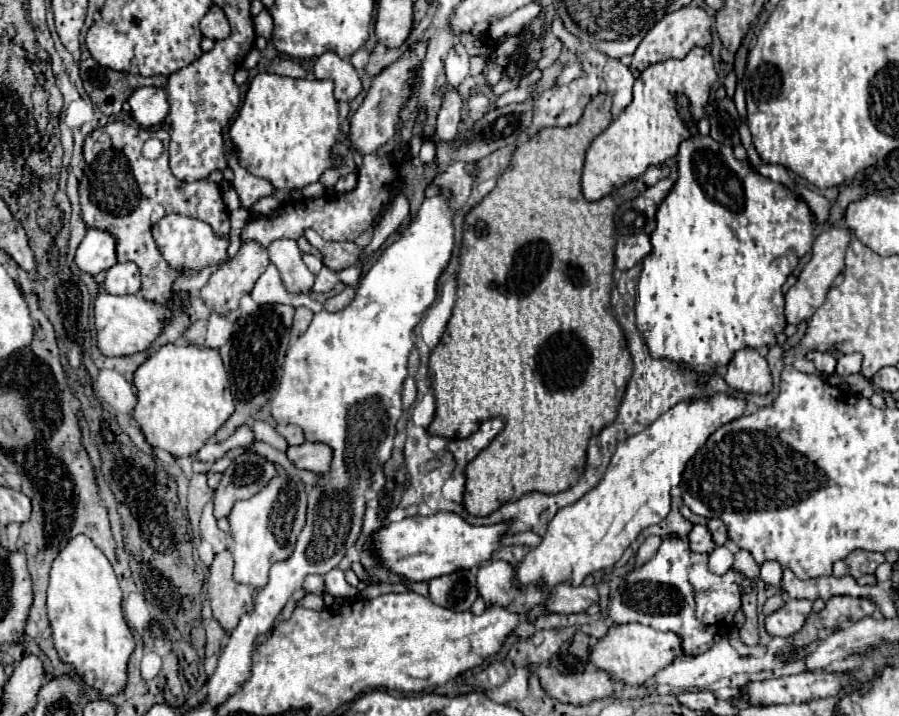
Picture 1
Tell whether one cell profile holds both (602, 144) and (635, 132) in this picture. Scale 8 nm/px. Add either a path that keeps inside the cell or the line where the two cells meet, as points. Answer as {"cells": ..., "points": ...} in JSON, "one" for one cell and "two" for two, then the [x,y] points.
{"cells":"one","points":[[623,152]]}

